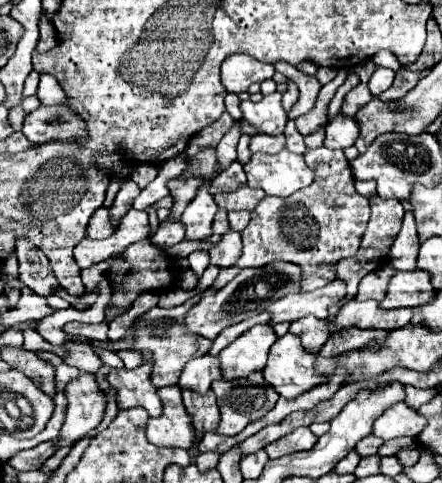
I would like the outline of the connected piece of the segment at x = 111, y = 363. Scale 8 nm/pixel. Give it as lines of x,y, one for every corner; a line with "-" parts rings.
99,349
99,359
101,359
107,367
123,369
123,361
117,357
117,353
111,353
111,351
105,351
105,349

